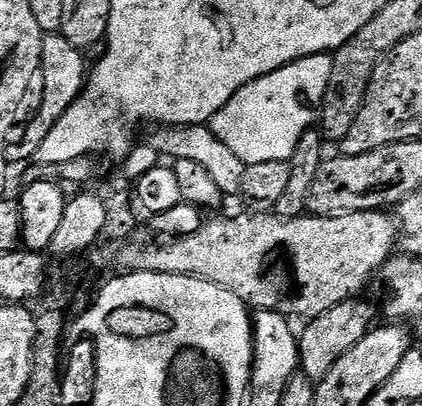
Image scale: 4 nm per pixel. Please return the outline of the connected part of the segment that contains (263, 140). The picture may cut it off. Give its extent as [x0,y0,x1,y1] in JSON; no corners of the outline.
[208,53,333,165]

